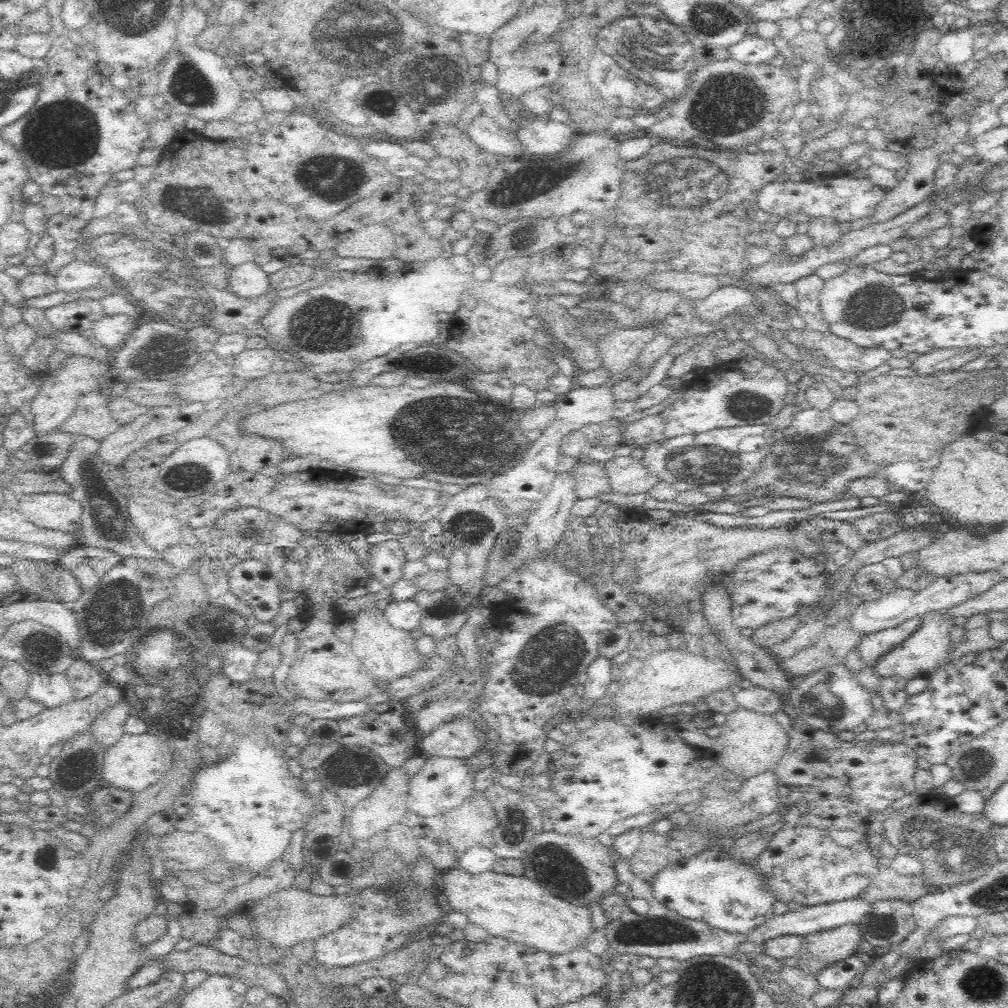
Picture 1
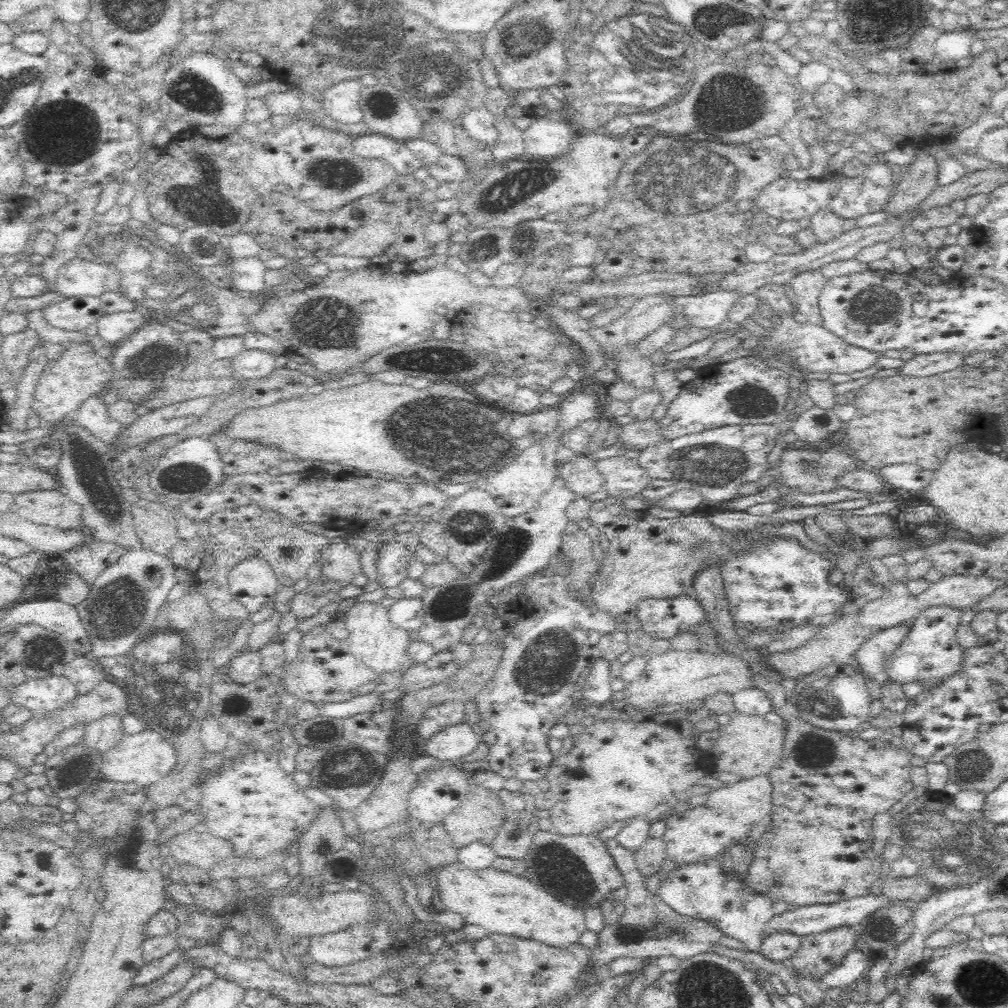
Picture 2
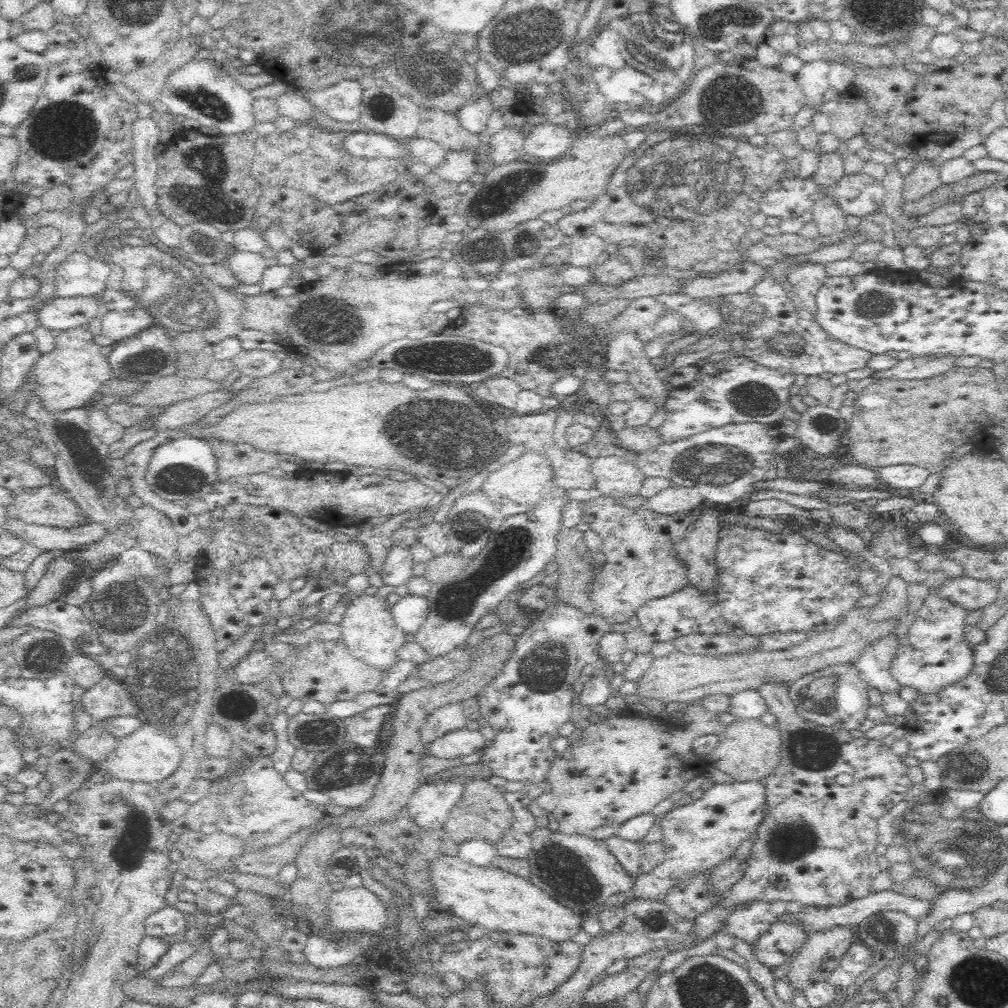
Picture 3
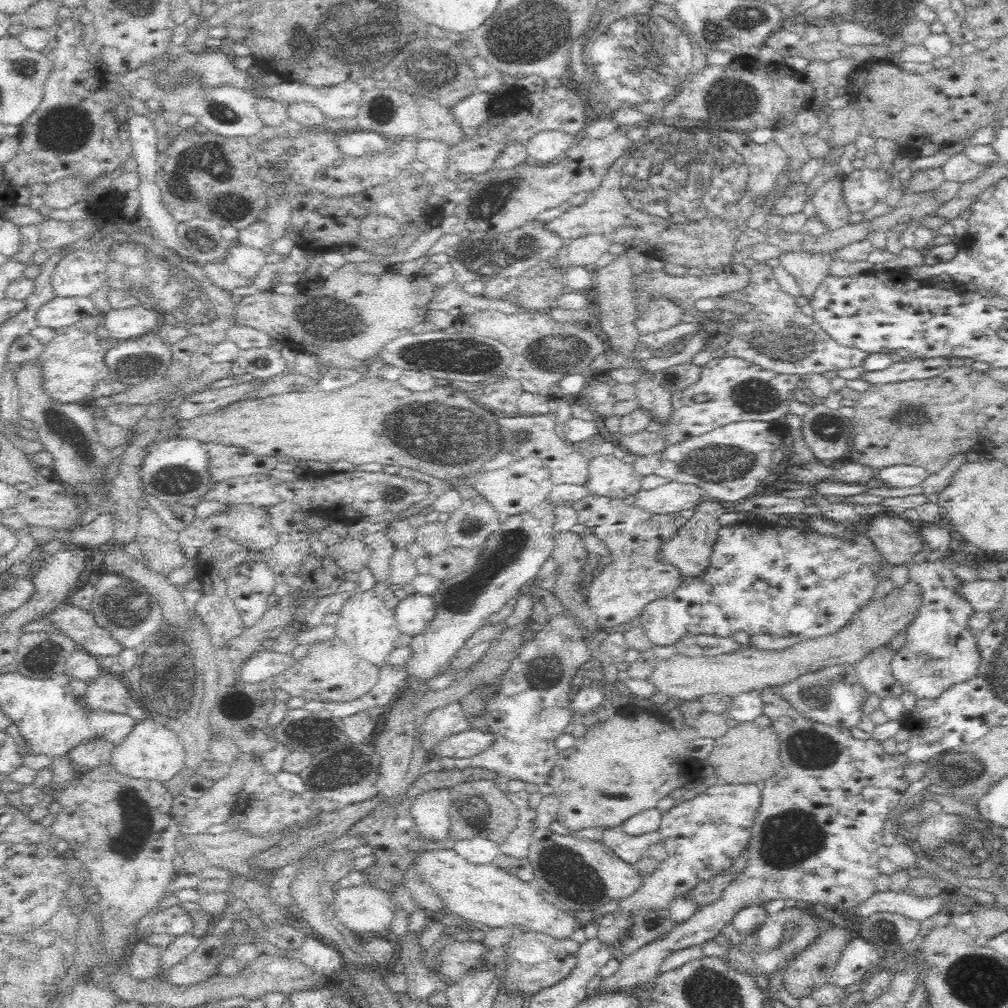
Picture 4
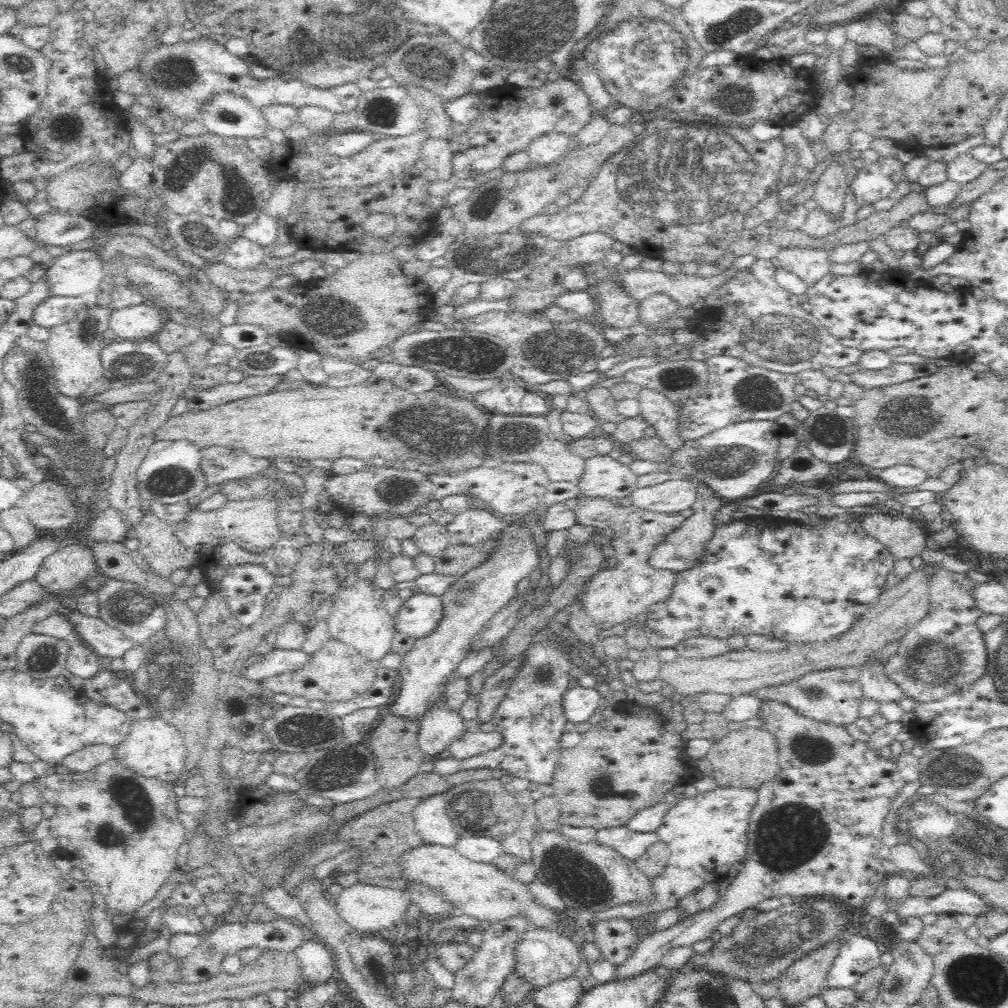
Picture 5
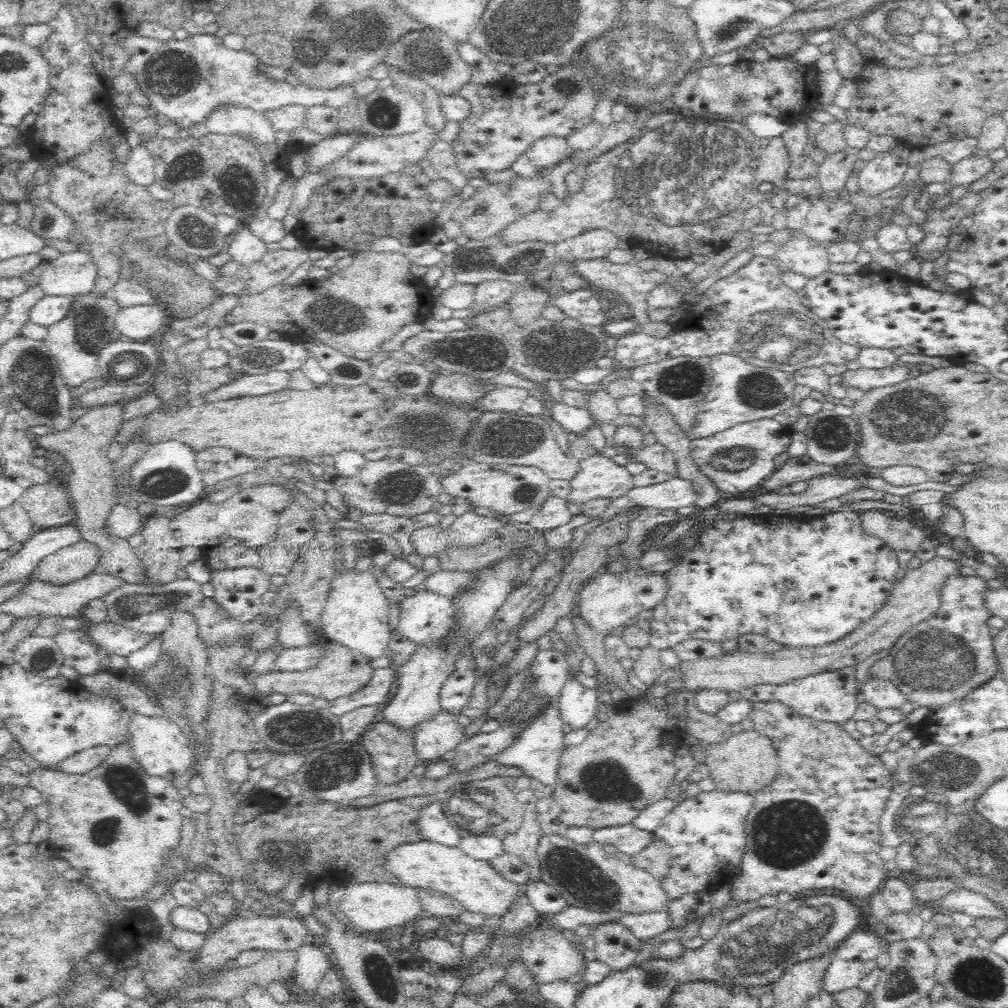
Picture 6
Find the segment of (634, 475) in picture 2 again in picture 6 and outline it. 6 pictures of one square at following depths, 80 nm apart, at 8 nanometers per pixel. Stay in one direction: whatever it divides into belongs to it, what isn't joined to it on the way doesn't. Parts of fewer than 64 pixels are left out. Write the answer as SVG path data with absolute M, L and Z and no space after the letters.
M590 456L580 461L580 467L580 472L571 481L572 493L567 501L582 505L595 499L613 500L626 496L635 488L634 476L627 468L606 456Z

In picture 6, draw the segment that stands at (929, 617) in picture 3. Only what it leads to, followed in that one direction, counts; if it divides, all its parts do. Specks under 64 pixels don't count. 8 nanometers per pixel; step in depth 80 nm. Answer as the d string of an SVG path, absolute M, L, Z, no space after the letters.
M960 573L950 574L948 577L939 591L938 610L930 618L924 619L905 632L869 669L869 676L879 676L895 684L915 707L944 706L954 698L964 698L966 694L982 686L986 680L990 680L998 670L994 649L992 649L994 631L986 625L986 620L991 614L984 607L982 596L987 590L985 580L981 580L977 575L963 576Z

